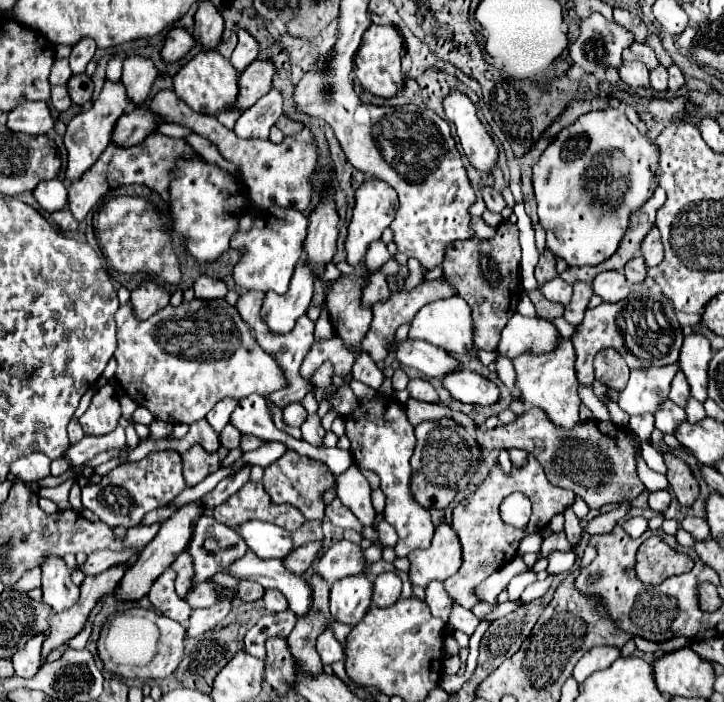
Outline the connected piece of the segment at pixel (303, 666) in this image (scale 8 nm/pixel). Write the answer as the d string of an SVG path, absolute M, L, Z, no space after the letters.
M322 577L308 579L312 587L312 603L306 617L297 617L296 627L292 629L288 641L292 657L298 661L298 673L318 677L322 675L322 661L316 653L316 637L330 625L332 617L329 610L330 587Z

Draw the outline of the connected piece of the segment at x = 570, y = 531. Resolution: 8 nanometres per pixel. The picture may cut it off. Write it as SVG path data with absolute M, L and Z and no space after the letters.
M568 507L564 511L564 517L566 517L566 525L564 525L564 531L566 531L566 537L568 541L576 547L580 537L582 537L582 527L580 527L580 519L576 517L576 513L572 511L572 507Z

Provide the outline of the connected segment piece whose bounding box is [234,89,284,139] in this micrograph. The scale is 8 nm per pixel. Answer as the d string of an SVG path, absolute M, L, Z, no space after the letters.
M270 89L264 97L258 99L256 105L248 107L242 117L236 121L234 131L238 137L260 137L266 139L270 127L282 115L284 97L278 89Z

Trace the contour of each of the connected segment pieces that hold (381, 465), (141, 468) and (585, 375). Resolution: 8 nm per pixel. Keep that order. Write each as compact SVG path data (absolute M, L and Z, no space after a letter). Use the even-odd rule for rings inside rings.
M376 395L372 401L360 401L360 407L346 417L346 435L352 441L352 457L358 467L370 469L380 477L380 489L386 495L384 519L396 529L398 543L394 547L398 557L406 557L414 549L426 549L434 535L430 513L418 505L410 493L410 457L416 445L414 427L408 423L404 407L392 399Z
M154 451L148 453L140 461L128 461L112 469L102 477L100 483L88 485L82 479L82 505L96 513L100 521L106 525L124 525L134 527L142 521L142 517L158 507L164 507L170 503L182 489L186 487L184 475L182 475L182 457L178 451ZM122 487L126 491L122 491Z
M650 289L632 291L626 299L618 303L602 303L594 309L586 311L578 333L572 337L572 345L576 349L576 375L580 385L592 387L594 383L593 360L602 349L616 349L634 369L634 357L648 357L648 351L658 353L658 357L666 357L664 351L680 351L682 349L682 329L676 319L676 311L672 301Z

